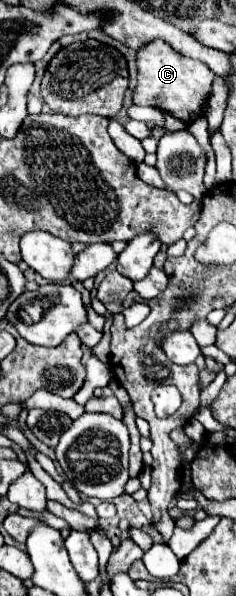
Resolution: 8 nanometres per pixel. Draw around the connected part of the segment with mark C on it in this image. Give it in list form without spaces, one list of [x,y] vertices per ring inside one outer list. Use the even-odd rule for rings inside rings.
[[[155,40],[147,42],[147,46],[141,46],[137,50],[137,70],[139,76],[137,76],[137,86],[133,90],[133,104],[161,106],[183,120],[195,120],[201,116],[201,106],[211,94],[211,84],[215,78],[209,66],[185,58],[183,54],[177,54],[167,42]]]

